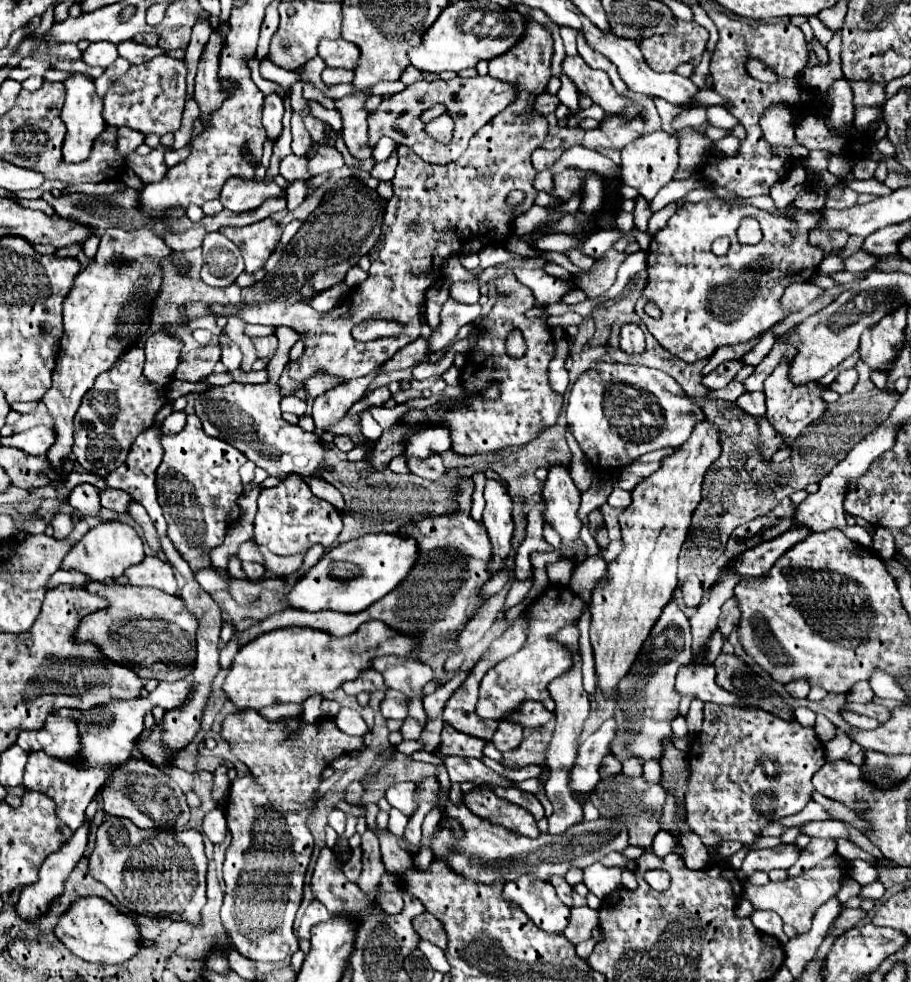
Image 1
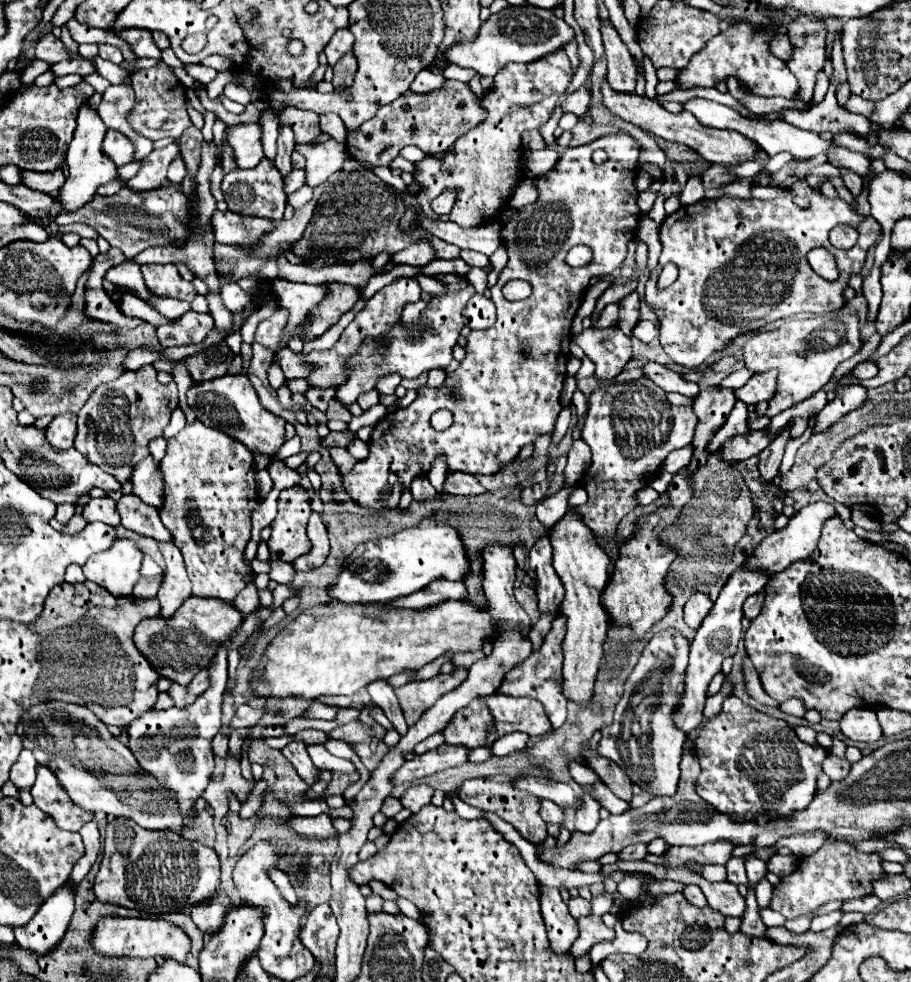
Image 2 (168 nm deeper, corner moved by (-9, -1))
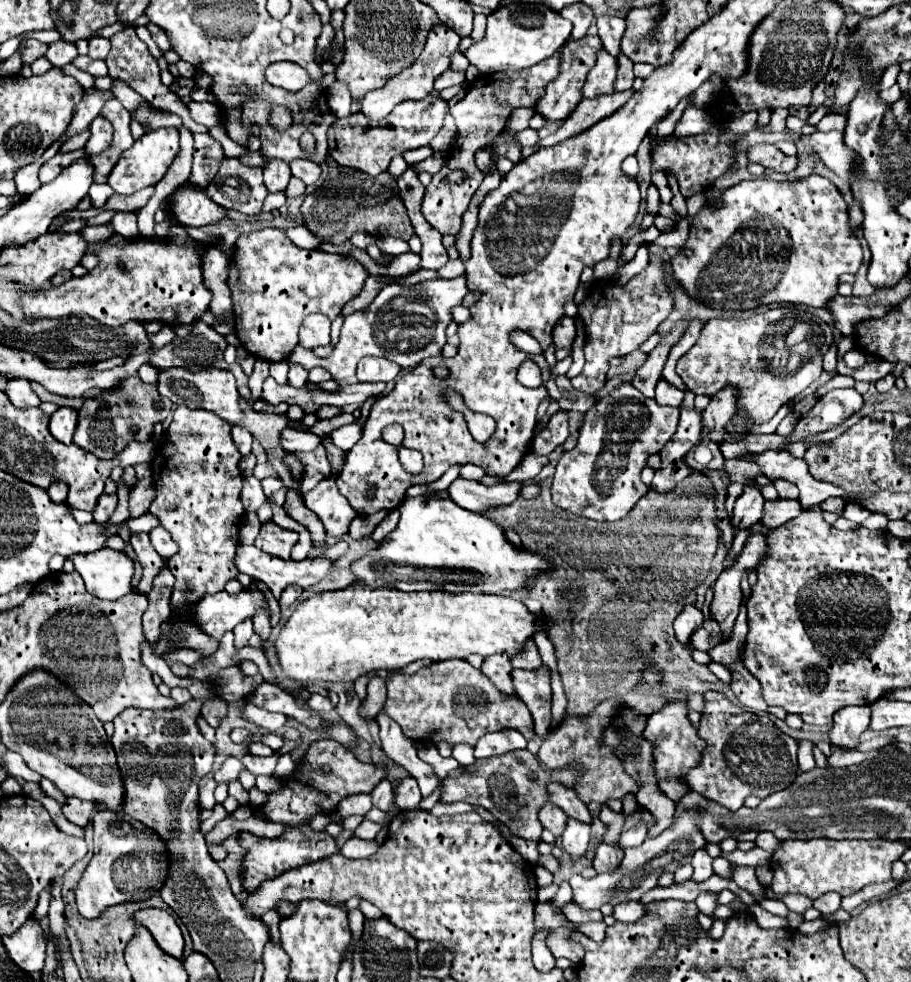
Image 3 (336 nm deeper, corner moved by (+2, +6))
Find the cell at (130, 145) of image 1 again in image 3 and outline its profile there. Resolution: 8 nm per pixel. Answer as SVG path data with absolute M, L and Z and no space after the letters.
M97 116L97 118L91 122L89 132L91 132L91 136L89 136L87 144L85 144L85 152L87 152L89 156L99 154L99 152L103 152L105 148L111 146L113 128L111 128L111 124L109 124L105 118Z

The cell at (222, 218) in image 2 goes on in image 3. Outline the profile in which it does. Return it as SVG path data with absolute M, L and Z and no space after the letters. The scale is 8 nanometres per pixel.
M187 186L179 188L171 198L171 212L181 224L187 224L191 228L201 228L213 222L219 222L227 216L225 208L219 208L205 192L191 190Z

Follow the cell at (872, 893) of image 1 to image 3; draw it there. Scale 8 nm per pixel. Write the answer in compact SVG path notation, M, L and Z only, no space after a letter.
M827 892L821 898L813 900L813 906L821 912L821 914L833 914L841 908L841 896L837 892Z

